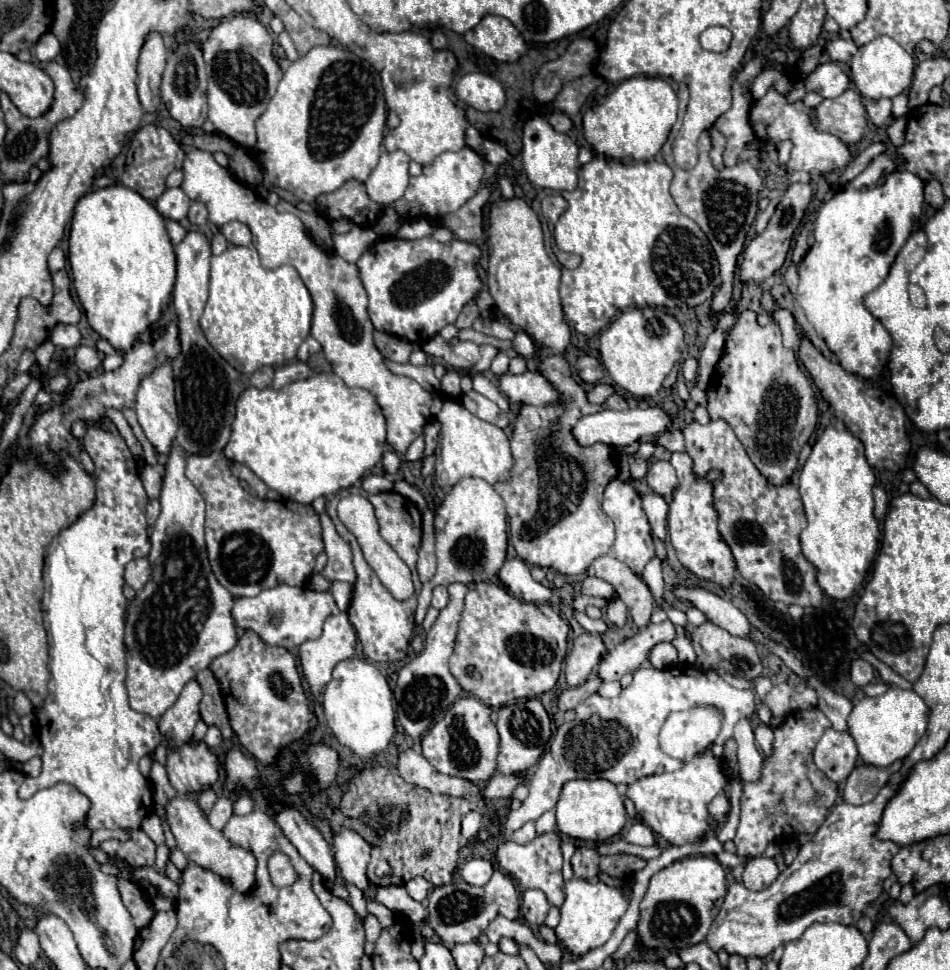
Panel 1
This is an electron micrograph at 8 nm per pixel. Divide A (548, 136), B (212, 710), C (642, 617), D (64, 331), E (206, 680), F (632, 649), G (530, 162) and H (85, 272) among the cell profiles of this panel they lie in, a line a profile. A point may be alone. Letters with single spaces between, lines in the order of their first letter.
A G
B E
C
D
F
H

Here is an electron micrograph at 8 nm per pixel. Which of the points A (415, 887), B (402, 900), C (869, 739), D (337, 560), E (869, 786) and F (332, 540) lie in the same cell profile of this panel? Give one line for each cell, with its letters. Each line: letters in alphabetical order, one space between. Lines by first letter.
A
B
C
D F
E

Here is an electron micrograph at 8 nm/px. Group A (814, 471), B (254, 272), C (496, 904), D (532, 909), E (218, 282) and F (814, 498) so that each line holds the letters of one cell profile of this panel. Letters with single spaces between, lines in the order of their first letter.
A F
B E
C
D

